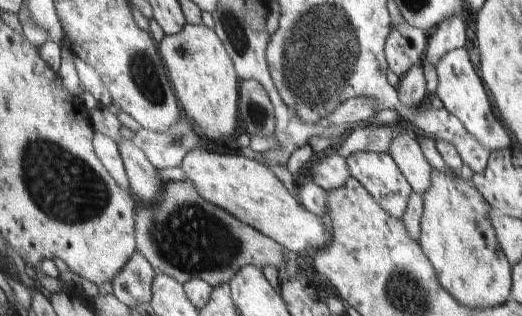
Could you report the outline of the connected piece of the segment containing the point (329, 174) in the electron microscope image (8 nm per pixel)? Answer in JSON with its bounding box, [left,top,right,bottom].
[308,150,352,191]

